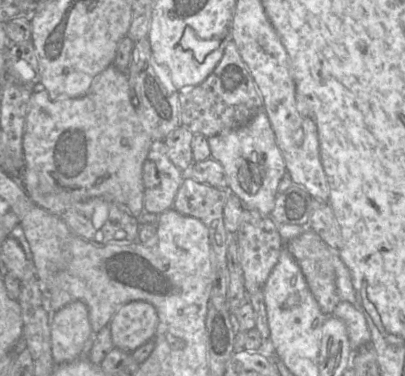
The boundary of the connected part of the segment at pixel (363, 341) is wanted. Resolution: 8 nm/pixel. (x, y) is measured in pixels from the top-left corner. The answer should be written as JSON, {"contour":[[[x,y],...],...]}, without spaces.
{"contour":[[[340,301],[332,315],[345,323],[353,353],[366,346],[368,343],[371,343],[371,332],[366,318],[353,304]]]}

